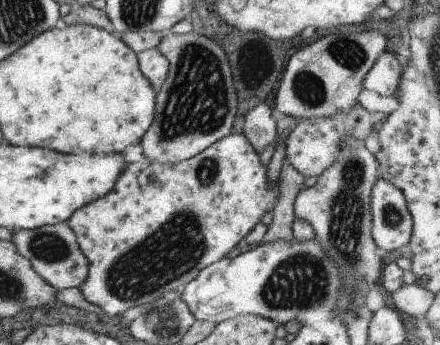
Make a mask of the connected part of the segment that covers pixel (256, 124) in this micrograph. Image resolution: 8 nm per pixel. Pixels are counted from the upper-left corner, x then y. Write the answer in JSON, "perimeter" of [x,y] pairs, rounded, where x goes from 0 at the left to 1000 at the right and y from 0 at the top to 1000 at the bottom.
{"perimeter":[[[598,299],[580,304],[557,333],[550,386],[589,452],[598,432],[625,403],[627,354],[616,342],[611,313]]]}

